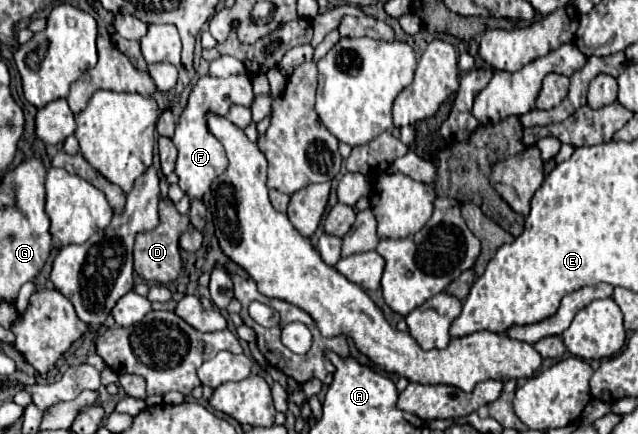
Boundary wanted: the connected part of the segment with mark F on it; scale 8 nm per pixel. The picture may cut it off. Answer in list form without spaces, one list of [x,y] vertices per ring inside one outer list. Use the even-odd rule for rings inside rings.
[[[232,75],[232,77],[226,77],[226,79],[200,77],[198,83],[192,87],[192,93],[188,97],[188,105],[180,113],[180,119],[178,119],[178,125],[176,125],[176,135],[172,137],[174,145],[178,149],[178,159],[176,159],[174,173],[178,175],[180,189],[190,199],[202,199],[204,193],[210,189],[212,181],[216,177],[220,177],[226,171],[226,165],[228,165],[228,159],[226,159],[226,153],[224,153],[222,145],[218,143],[218,139],[206,127],[206,113],[214,111],[218,115],[226,115],[230,103],[250,107],[252,99],[254,99],[254,93],[252,93],[252,83],[250,83],[248,75]]]

